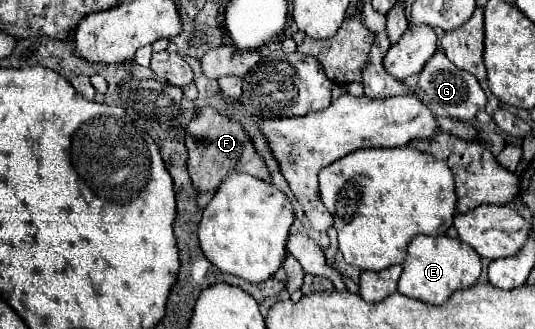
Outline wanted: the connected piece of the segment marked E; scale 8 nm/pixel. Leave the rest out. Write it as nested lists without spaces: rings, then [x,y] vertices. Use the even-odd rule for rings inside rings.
[[[418,235],[408,245],[408,257],[404,261],[404,271],[398,281],[398,291],[410,299],[442,305],[452,293],[472,287],[480,277],[480,255],[460,239],[426,237]]]

